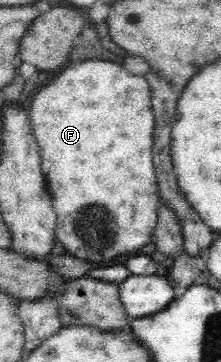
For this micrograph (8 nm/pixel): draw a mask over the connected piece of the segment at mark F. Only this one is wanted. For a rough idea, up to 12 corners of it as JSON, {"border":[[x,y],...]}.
{"border":[[88,59],[30,114],[55,238],[153,241],[150,88]]}

